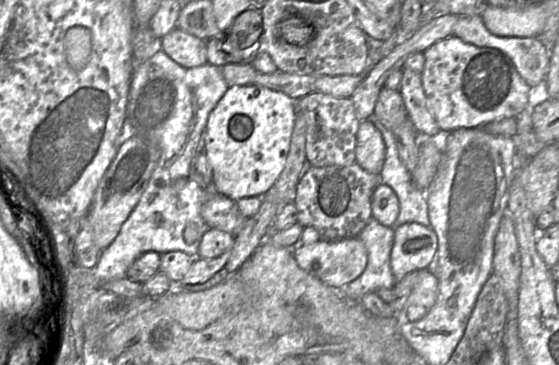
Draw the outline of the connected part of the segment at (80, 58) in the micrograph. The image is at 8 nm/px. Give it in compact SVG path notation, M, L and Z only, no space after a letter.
M73 26L64 38L66 60L76 71L82 70L89 61L92 49L92 34L89 28Z

